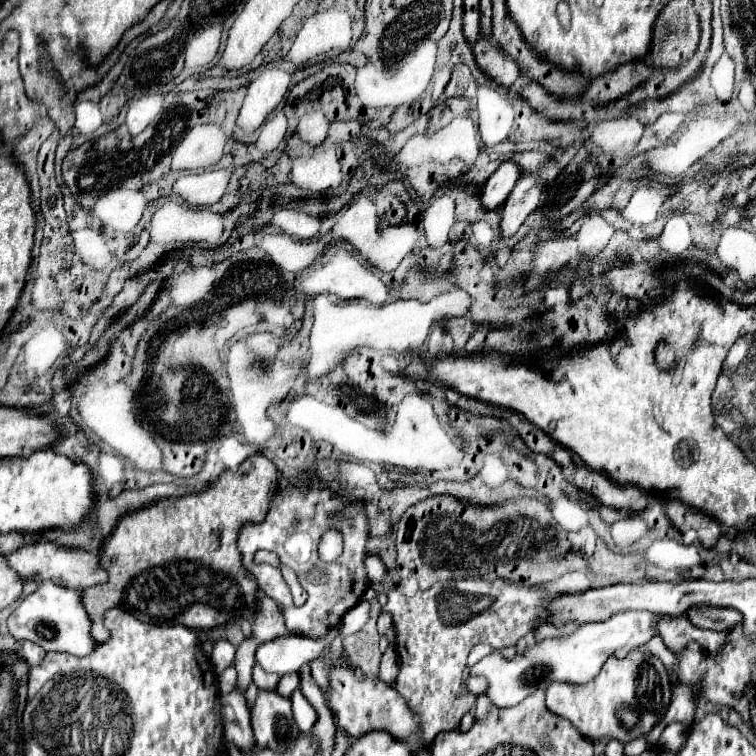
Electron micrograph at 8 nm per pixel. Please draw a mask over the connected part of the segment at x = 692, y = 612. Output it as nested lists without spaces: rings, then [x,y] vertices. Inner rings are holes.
[[[711,605],[691,607],[687,609],[687,617],[693,623],[697,623],[697,627],[705,627],[713,631],[723,631],[725,627],[733,629],[735,625],[741,623],[741,615],[737,615],[737,611],[729,607],[711,607]]]

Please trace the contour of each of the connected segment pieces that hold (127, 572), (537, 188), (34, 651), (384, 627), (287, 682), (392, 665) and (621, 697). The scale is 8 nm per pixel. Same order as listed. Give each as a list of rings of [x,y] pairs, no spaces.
[[[253,453],[253,455],[249,455],[249,457],[239,465],[237,471],[223,471],[223,473],[219,475],[219,479],[217,479],[215,483],[211,483],[205,491],[199,491],[199,493],[193,493],[193,495],[185,495],[185,497],[181,497],[181,499],[163,499],[163,501],[157,501],[157,503],[153,503],[153,505],[149,505],[149,507],[139,509],[137,513],[123,515],[123,517],[117,521],[117,525],[113,527],[107,543],[105,543],[103,549],[101,549],[101,561],[99,561],[99,563],[101,563],[101,569],[107,571],[109,579],[107,579],[105,583],[101,583],[101,585],[95,585],[95,587],[89,587],[89,589],[83,591],[83,599],[81,599],[81,601],[83,601],[83,607],[85,607],[87,615],[89,615],[89,619],[91,619],[91,633],[89,633],[91,639],[97,641],[97,643],[103,643],[103,639],[109,639],[109,631],[105,631],[105,627],[101,625],[101,615],[103,615],[109,607],[121,607],[123,611],[129,611],[133,617],[141,619],[143,623],[153,623],[153,625],[161,625],[161,627],[185,625],[187,629],[213,629],[213,627],[225,625],[225,623],[229,623],[229,621],[241,619],[241,615],[243,615],[243,617],[253,617],[253,615],[255,615],[255,607],[257,607],[257,605],[255,605],[257,583],[253,583],[253,577],[241,567],[241,555],[239,555],[239,551],[237,551],[235,539],[237,539],[237,531],[239,531],[241,525],[245,525],[245,523],[249,523],[249,521],[263,519],[263,517],[257,517],[257,513],[267,513],[267,509],[269,509],[269,497],[271,497],[271,493],[277,489],[277,475],[279,475],[279,473],[277,473],[275,465],[273,465],[267,457],[263,457],[263,455],[259,455],[259,453]]]
[[[529,173],[529,175],[521,175],[521,179],[517,181],[515,189],[511,191],[511,195],[505,201],[503,207],[503,219],[501,219],[501,233],[505,237],[511,237],[521,223],[525,221],[525,217],[537,209],[541,193],[545,189],[545,181],[541,179],[541,175]]]
[[[23,641],[21,645],[21,657],[25,657],[25,661],[33,667],[33,665],[39,665],[45,657],[45,649],[41,649],[39,645],[31,643],[31,641]]]
[[[389,613],[379,615],[376,627],[378,633],[381,633],[381,635],[387,635],[389,639],[393,639],[393,627],[391,627],[391,615],[389,615]]]
[[[291,673],[291,675],[283,675],[279,679],[279,685],[277,685],[277,693],[283,695],[283,697],[291,697],[291,693],[299,689],[299,675],[297,673]]]
[[[389,645],[387,651],[383,653],[383,659],[381,659],[379,679],[385,681],[387,685],[393,685],[395,677],[397,677],[397,653],[395,653],[395,647]]]
[[[633,651],[633,659],[609,657],[599,675],[585,683],[551,683],[547,687],[547,709],[563,719],[569,719],[585,737],[591,739],[619,739],[627,743],[639,735],[645,735],[665,713],[671,699],[671,679],[661,659]]]

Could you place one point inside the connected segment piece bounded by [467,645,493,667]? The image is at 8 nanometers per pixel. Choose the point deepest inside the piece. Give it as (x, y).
(480, 651)

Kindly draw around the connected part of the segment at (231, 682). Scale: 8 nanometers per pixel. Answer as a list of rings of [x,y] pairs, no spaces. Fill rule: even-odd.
[[[231,665],[225,673],[219,675],[217,679],[217,687],[221,693],[229,693],[233,687],[235,687],[235,679],[237,679],[237,673],[235,673],[235,667]]]

